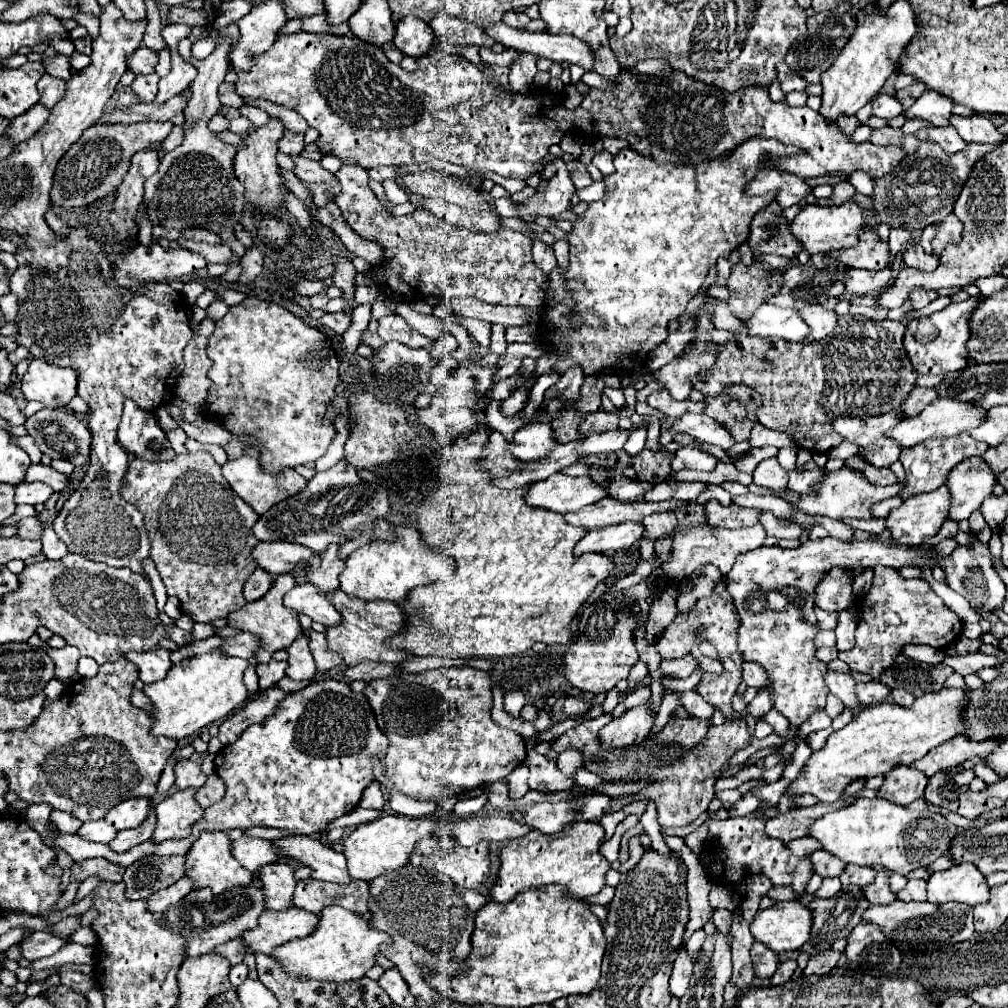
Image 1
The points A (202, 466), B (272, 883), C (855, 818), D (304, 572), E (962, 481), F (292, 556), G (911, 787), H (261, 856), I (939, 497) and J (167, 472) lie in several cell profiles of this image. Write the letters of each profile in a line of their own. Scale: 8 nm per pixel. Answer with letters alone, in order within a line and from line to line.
A J
B
C
D
E
F
G
H
I

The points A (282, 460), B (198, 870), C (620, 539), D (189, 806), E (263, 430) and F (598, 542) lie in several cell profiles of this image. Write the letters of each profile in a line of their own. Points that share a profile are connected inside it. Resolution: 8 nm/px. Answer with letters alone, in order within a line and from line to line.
A E
B
C F
D

